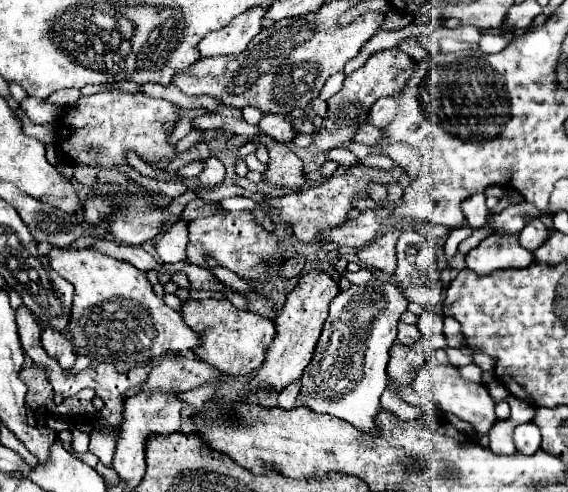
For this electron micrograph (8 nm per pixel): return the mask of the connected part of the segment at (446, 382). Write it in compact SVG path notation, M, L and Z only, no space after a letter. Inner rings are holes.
M428 359L416 373L414 383L411 383L411 388L418 394L421 392L430 395L432 403L437 407L439 416L444 419L444 413L454 413L456 417L468 421L474 431L478 435L488 435L490 427L496 423L496 413L494 413L494 401L486 389L484 383L474 383L474 381L466 381L460 377L458 369L450 363L438 363L434 359Z

